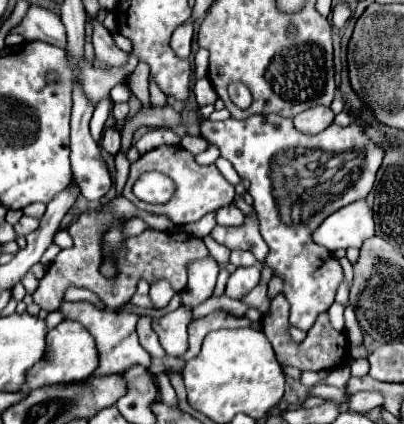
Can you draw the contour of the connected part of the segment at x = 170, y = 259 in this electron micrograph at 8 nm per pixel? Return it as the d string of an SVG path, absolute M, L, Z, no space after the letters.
M93 211L93 213L81 213L67 227L67 231L73 239L73 247L59 251L59 255L55 257L55 261L47 269L45 277L41 279L37 291L33 293L33 299L41 309L55 311L59 307L59 303L63 301L63 291L67 287L89 289L99 297L99 301L107 309L119 309L123 303L127 303L133 297L137 283L143 279L143 273L145 273L145 281L149 285L165 279L165 281L171 283L171 287L177 293L181 293L187 287L187 269L185 269L187 261L202 259L209 255L203 240L191 235L191 233L185 233L185 231L179 231L179 229L175 229L175 231L145 229L141 235L127 237L125 243L119 245L119 249L115 251L117 277L107 279L101 273L101 263L103 263L103 257L105 257L103 255L103 237L115 225L123 225L123 219L115 217L109 211Z

